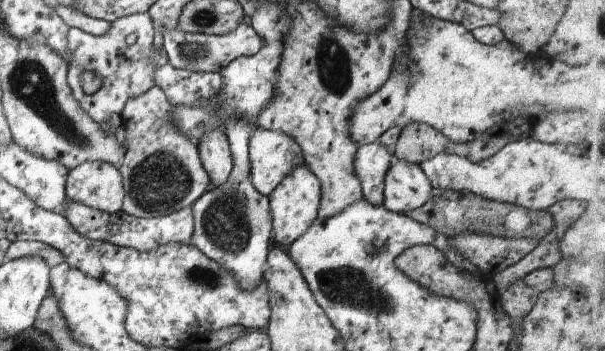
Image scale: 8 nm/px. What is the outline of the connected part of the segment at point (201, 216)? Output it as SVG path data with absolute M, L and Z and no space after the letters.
M232 119L225 124L233 156L231 173L222 184L211 186L191 206L194 225L191 244L228 269L242 289L255 289L263 281L262 266L267 262L273 229L269 197L260 194L250 178L249 138L254 128L254 123L246 119Z

